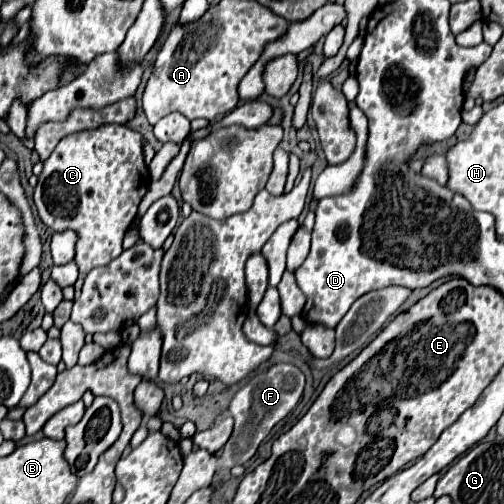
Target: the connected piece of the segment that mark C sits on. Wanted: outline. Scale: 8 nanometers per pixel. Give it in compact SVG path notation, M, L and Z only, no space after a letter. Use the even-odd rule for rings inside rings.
M101 125L89 131L77 131L65 135L49 159L43 161L43 171L39 175L39 183L35 185L35 205L41 221L53 231L75 229L79 233L75 263L81 273L89 273L93 267L111 263L121 251L123 235L127 227L133 223L137 215L139 201L147 193L149 187L149 171L143 161L143 145L141 133L125 127L125 125Z

